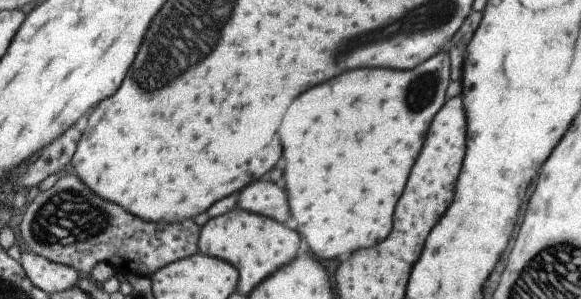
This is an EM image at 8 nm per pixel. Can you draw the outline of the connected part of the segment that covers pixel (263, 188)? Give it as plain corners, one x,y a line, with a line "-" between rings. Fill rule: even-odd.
255,181
247,185
239,195
237,207
249,213
269,217
279,223
283,223
289,217
285,193
271,181

